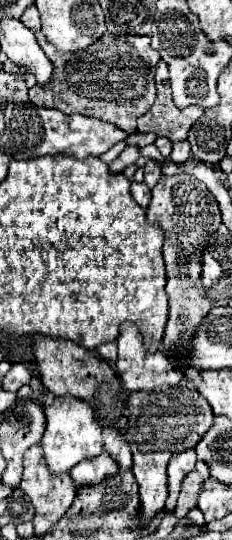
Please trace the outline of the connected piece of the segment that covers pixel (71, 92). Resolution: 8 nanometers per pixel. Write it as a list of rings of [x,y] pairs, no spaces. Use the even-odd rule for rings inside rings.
[[[105,32],[101,40],[79,52],[59,52],[45,38],[37,38],[47,50],[55,66],[49,88],[31,88],[29,100],[37,106],[57,108],[65,114],[83,114],[115,124],[133,134],[137,132],[137,118],[155,102],[155,64],[159,52],[151,48],[151,39],[143,36],[117,36]]]

